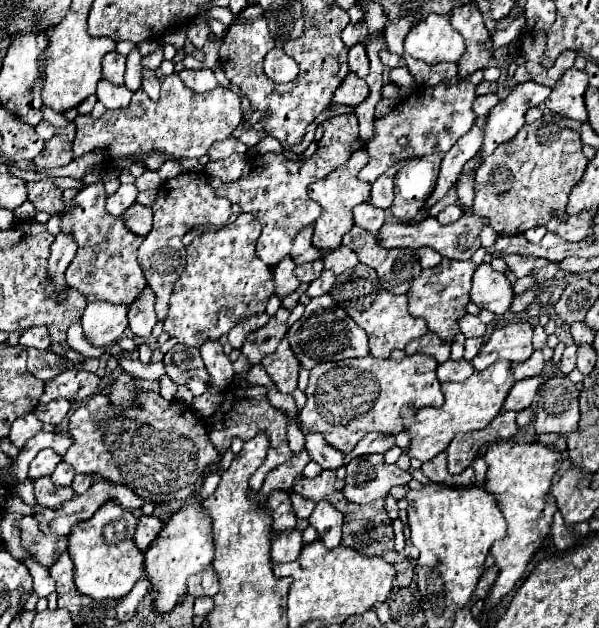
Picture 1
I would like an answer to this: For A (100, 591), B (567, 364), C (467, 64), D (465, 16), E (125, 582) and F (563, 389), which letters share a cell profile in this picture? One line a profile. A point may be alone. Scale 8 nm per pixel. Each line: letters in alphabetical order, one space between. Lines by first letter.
A E
B
C D
F

